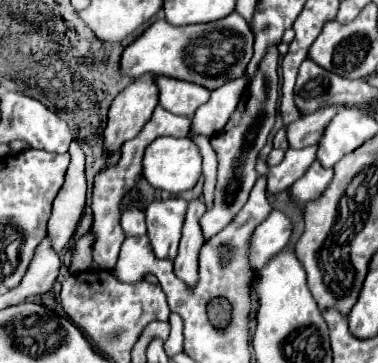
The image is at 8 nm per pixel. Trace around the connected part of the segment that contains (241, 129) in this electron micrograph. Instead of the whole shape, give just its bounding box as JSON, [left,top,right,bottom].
[200,48,278,240]

